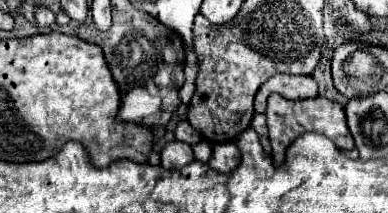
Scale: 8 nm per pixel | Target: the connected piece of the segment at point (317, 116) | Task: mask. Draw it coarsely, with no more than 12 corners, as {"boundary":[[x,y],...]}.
{"boundary":[[328,99],[288,101],[266,107],[272,159],[298,135],[316,131],[338,149],[354,149],[342,105]]}

